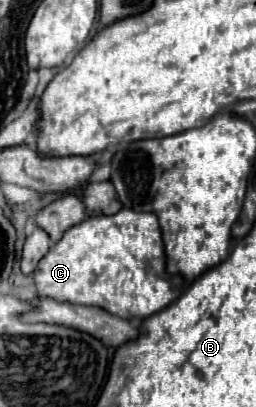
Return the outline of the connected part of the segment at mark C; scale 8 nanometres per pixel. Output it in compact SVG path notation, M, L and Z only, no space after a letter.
M124 208L112 216L90 216L66 230L46 258L38 262L34 282L40 296L58 302L100 306L120 318L148 318L170 306L184 288L184 280L168 276L164 266L162 232L156 214Z

